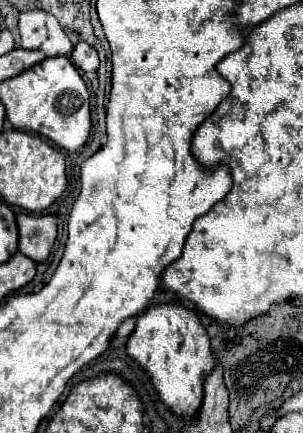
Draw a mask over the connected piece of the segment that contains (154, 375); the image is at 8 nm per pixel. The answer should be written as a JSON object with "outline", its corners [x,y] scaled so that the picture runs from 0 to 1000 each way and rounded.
{"outline":[[[554,700],[502,704],[449,732],[449,760],[416,792],[422,820],[442,824],[495,866],[535,926],[587,958],[640,963],[667,935],[667,880],[700,857],[706,829],[693,783],[647,718]]]}

